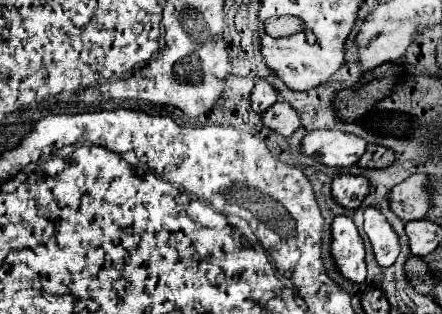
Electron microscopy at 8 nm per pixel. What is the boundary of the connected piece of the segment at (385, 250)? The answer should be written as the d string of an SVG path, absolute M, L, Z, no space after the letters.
M376 205L364 209L364 231L372 241L378 263L382 267L392 265L400 255L400 237Z

